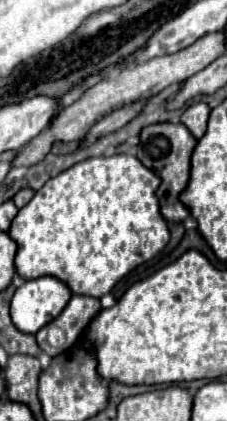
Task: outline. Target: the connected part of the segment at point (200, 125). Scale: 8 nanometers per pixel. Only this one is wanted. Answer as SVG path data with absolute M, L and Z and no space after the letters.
M203 102L191 104L183 114L181 114L181 122L189 128L189 132L199 140L205 136L207 132L207 120L209 120L209 106Z

